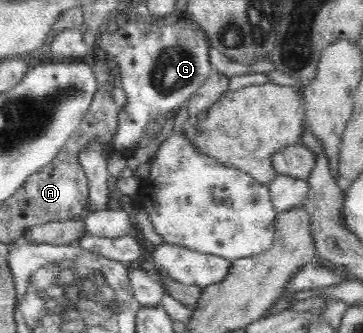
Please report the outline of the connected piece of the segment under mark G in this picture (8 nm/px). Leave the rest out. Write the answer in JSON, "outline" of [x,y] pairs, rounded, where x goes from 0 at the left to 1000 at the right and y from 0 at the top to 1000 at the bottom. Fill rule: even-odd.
{"outline":[[[515,48],[499,54],[474,75],[433,72],[424,57],[383,54],[380,63],[355,63],[344,78],[328,81],[311,99],[278,90],[273,99],[273,159],[298,156],[311,168],[331,210],[336,264],[350,285],[350,309],[328,324],[322,348],[322,396],[306,426],[306,450],[328,450],[331,462],[355,474],[377,444],[377,429],[394,408],[394,390],[408,366],[446,360],[490,330],[496,315],[510,312],[559,258],[573,222],[584,207],[576,180],[579,132],[565,93],[551,90],[543,72],[523,63]]]}

